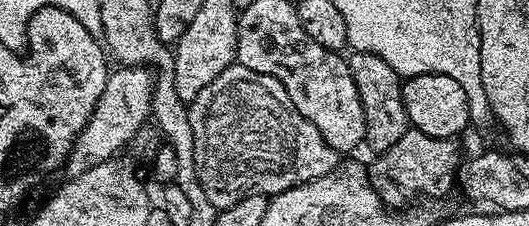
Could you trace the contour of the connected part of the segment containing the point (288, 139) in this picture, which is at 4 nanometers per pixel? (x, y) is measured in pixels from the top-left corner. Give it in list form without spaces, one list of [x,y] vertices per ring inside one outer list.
[[[234,62],[227,70],[223,70],[223,74],[219,74],[219,78],[215,78],[215,82],[211,82],[211,86],[199,90],[199,94],[188,105],[188,109],[191,134],[195,134],[195,174],[199,178],[199,186],[203,186],[203,194],[207,194],[207,198],[211,198],[211,202],[219,210],[235,206],[235,202],[239,202],[245,196],[250,196],[252,192],[276,194],[288,188],[323,178],[337,169],[339,153],[331,146],[327,146],[323,134],[319,134],[319,130],[315,130],[315,126],[311,126],[311,122],[307,122],[307,118],[303,118],[303,114],[299,114],[299,110],[295,110],[291,98],[287,98],[287,90],[283,90],[280,82],[267,74],[255,74],[255,70],[247,70],[247,66]]]

